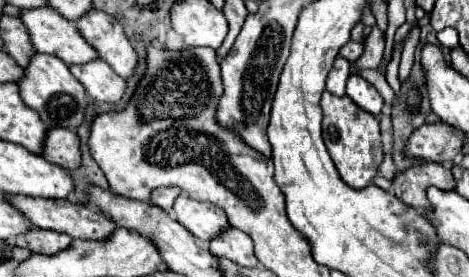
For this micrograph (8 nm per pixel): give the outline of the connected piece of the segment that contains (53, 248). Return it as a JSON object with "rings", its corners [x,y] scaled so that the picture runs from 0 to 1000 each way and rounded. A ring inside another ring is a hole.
{"rings":[[[62,819],[53,841],[36,848],[36,884],[41,892],[62,892],[70,913],[122,913],[139,892],[147,892],[151,856],[134,848],[126,834],[109,834],[109,827],[79,827],[79,819]]]}

